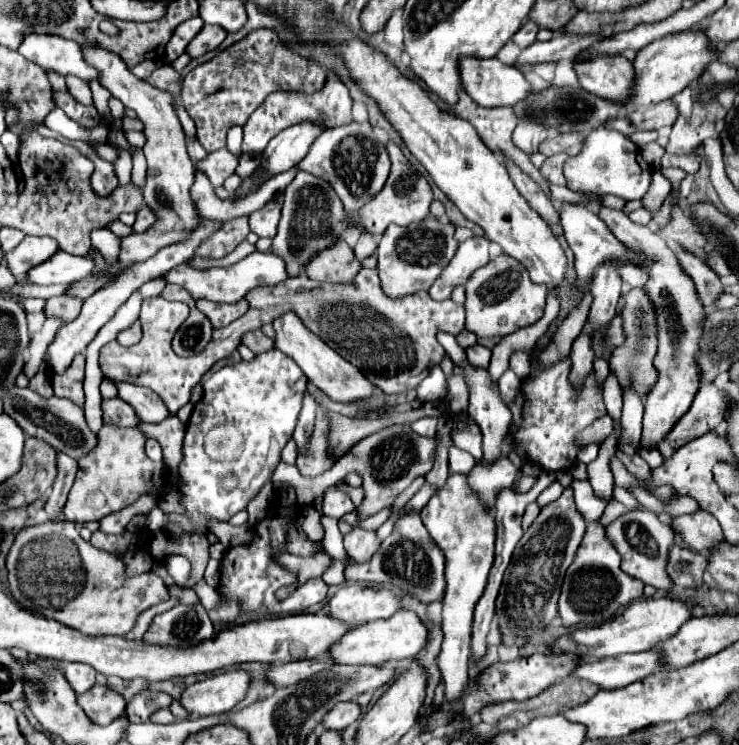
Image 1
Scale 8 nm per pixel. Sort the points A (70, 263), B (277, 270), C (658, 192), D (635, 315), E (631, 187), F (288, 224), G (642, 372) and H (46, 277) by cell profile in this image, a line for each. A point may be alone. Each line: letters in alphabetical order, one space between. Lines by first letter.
A H
B
C
D G
E
F

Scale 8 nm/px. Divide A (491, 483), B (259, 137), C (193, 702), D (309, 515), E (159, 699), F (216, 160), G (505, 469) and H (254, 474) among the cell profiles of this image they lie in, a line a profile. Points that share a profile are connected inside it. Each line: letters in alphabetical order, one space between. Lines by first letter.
A G
B
C
D
E
F
H

